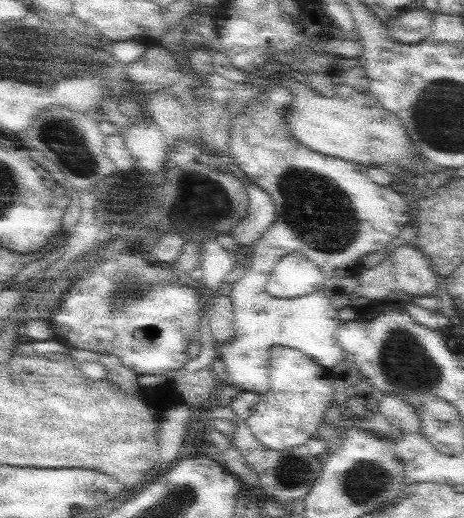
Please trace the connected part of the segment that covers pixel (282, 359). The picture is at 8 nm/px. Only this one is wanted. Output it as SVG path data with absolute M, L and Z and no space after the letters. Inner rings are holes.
M275 347L270 355L271 388L265 394L257 394L258 401L246 420L253 434L264 447L273 450L293 450L308 444L311 438L319 436L319 427L325 420L325 411L335 401L335 374L332 369L317 364L309 354L291 347Z

